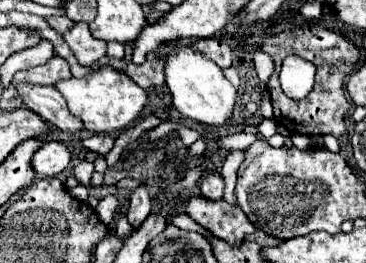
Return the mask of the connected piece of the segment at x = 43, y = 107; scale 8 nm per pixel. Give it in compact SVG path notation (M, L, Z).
M17 84L17 94L23 100L25 108L37 112L43 120L51 122L53 126L61 128L63 132L81 132L83 124L77 120L67 104L65 98L55 90L55 86L37 86L37 84Z

